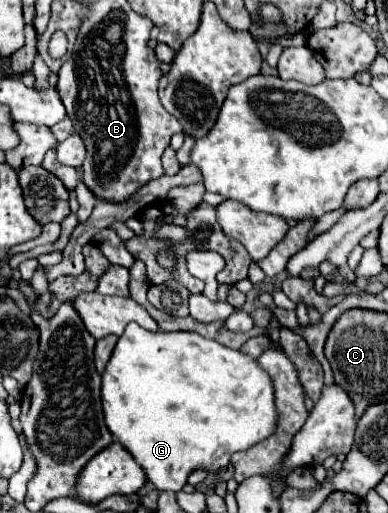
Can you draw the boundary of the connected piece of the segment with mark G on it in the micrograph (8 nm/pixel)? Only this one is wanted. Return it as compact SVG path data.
M127 324L103 372L105 424L161 492L179 492L193 470L217 472L235 452L269 438L277 426L273 382L259 362L193 332L149 332Z

